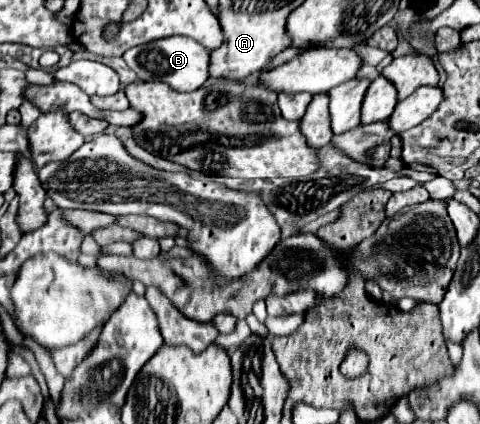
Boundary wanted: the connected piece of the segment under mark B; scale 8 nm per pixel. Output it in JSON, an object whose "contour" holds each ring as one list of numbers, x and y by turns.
{"contour":[[170,37,126,51,124,61,140,81,162,81,174,91,194,91,208,79,208,55,210,51,190,37]]}

